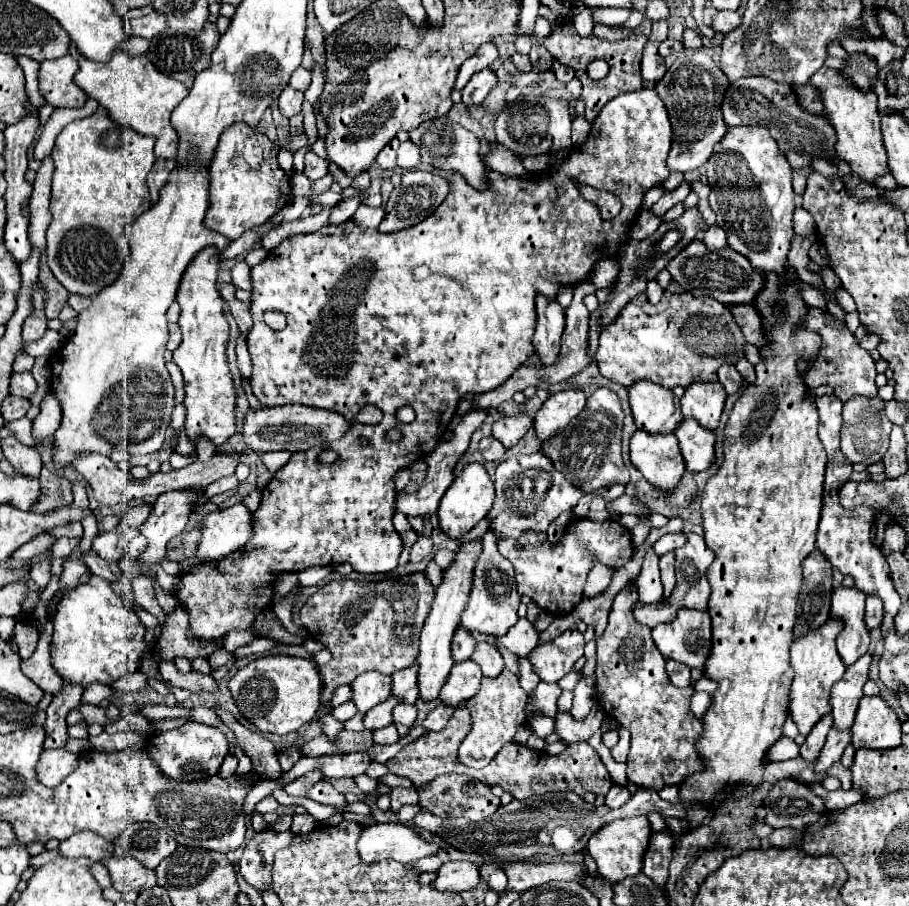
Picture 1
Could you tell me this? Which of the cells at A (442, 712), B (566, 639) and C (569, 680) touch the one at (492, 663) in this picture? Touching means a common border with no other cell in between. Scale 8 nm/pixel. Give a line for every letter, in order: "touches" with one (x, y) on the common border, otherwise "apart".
A: apart
B: apart
C: apart

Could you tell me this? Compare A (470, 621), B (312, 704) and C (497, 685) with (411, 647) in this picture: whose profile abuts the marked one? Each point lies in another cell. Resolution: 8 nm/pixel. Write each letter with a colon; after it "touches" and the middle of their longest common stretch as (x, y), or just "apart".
A: apart
B: touches (321, 682)
C: apart

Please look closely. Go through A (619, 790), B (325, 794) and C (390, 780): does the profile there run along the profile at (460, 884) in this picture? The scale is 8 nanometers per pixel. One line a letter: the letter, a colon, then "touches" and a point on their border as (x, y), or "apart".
A: apart
B: apart
C: apart

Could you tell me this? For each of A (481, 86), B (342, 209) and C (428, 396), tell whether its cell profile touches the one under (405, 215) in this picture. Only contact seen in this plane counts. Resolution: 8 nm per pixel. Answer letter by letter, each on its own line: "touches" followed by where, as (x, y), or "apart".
A: apart
B: apart
C: touches (423, 219)

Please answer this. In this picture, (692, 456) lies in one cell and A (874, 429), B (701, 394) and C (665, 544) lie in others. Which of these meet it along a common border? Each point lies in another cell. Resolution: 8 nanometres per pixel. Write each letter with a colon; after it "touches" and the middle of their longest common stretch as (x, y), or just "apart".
A: apart
B: touches (699, 423)
C: apart

